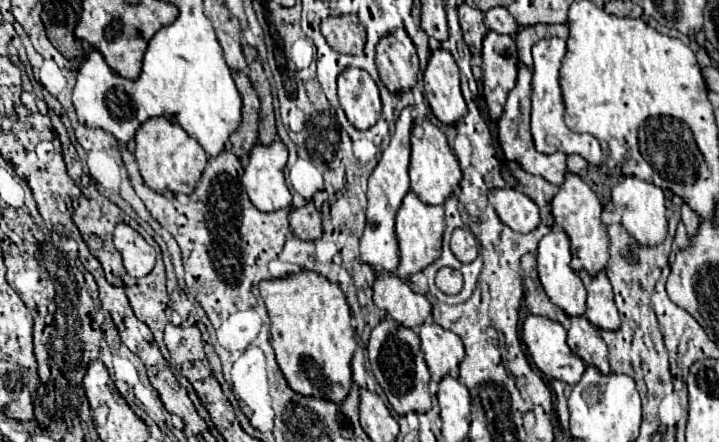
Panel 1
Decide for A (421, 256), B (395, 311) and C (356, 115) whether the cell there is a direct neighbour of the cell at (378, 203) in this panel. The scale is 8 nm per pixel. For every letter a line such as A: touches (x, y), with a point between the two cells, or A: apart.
A: touches (395, 230)
B: touches (385, 272)
C: apart

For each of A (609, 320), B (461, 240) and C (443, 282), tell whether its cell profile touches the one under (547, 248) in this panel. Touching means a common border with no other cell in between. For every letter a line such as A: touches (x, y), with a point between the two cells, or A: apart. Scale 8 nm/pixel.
A: touches (585, 291)
B: apart
C: apart

